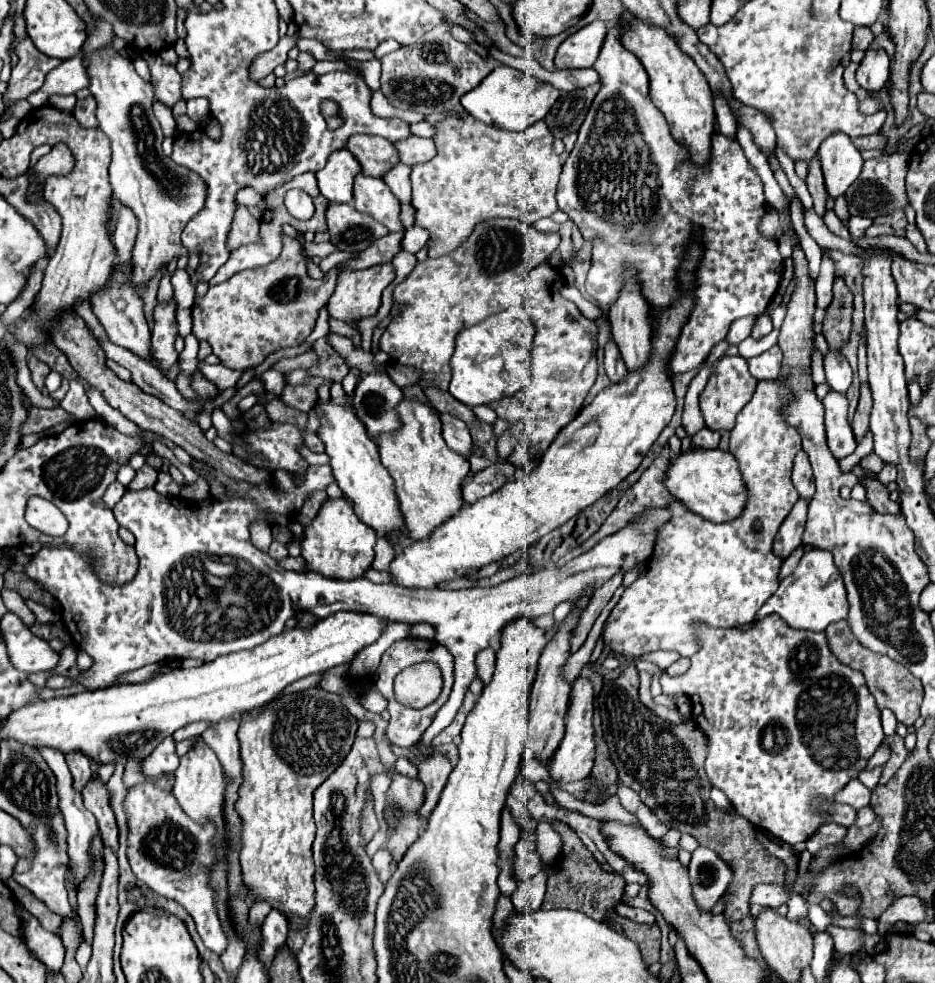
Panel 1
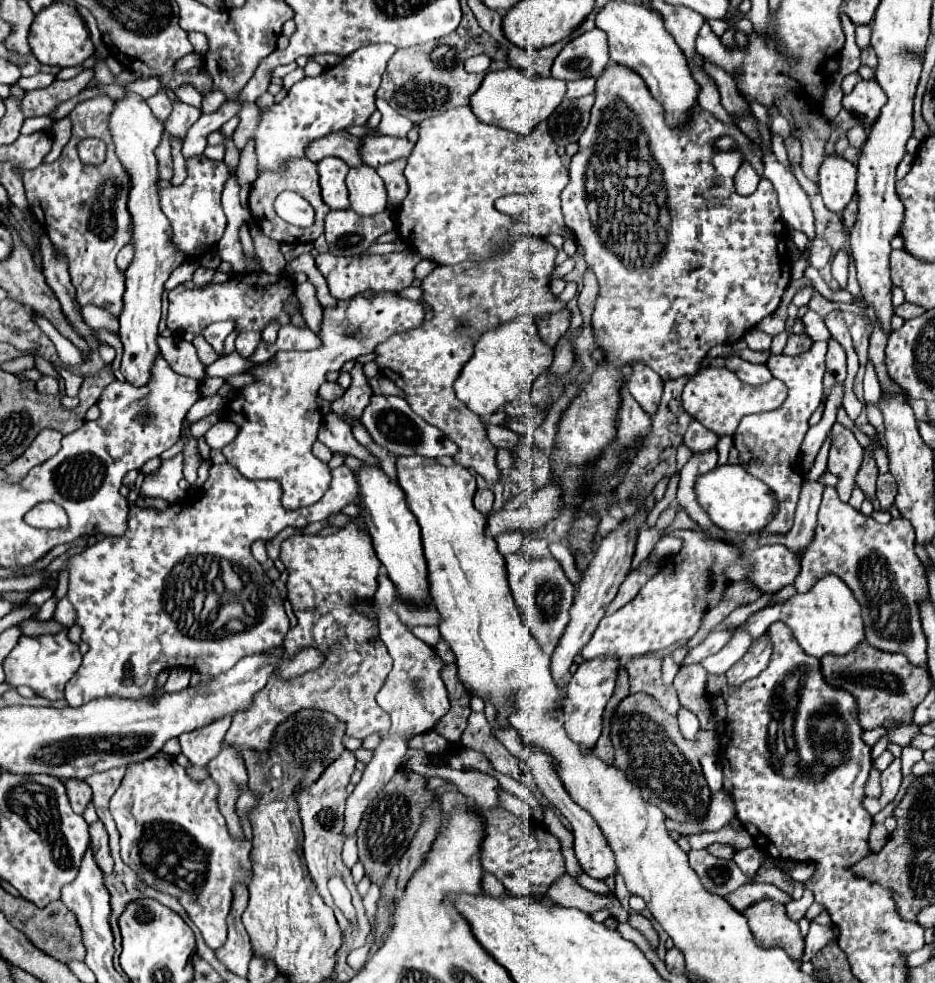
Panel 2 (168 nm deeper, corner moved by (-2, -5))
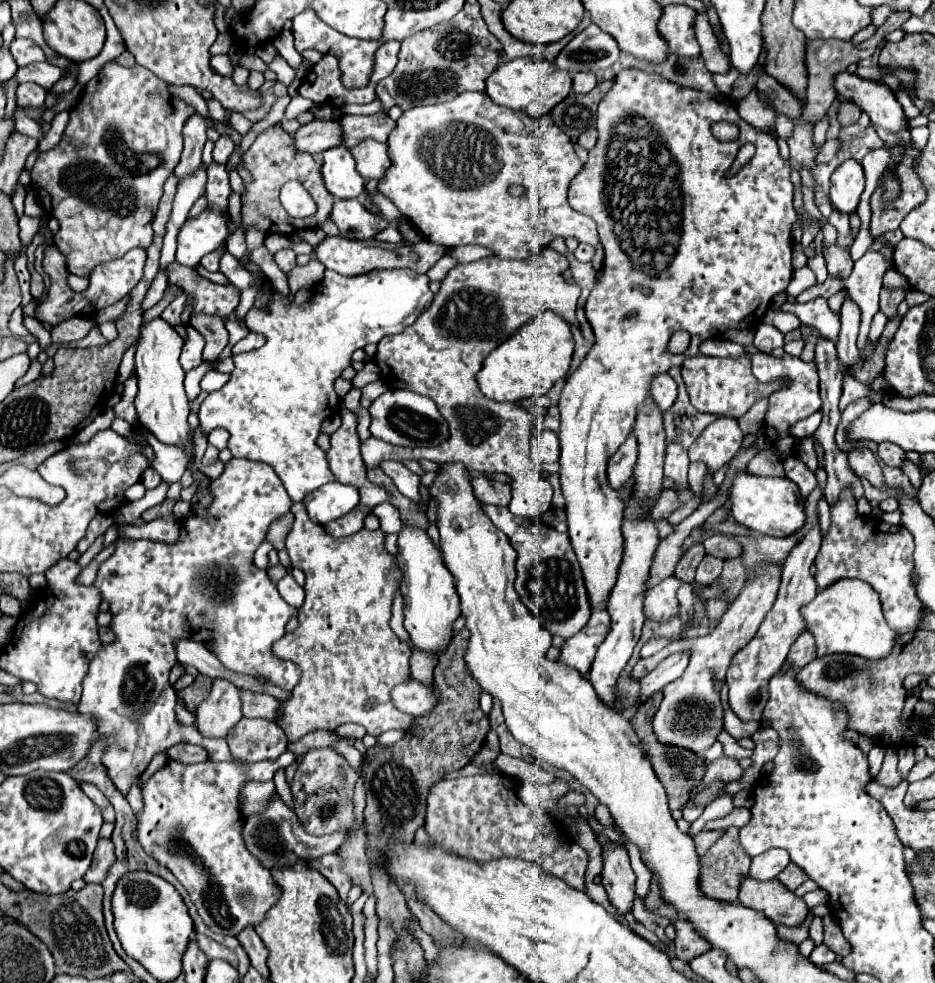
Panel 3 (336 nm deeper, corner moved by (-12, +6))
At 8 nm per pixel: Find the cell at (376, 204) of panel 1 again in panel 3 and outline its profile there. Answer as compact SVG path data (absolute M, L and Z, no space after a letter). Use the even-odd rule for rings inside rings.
M362 140L360 144L356 144L354 148L350 148L354 160L356 160L356 168L362 174L364 180L382 180L384 172L390 166L390 158L388 158L388 144L386 142L378 142L378 140Z

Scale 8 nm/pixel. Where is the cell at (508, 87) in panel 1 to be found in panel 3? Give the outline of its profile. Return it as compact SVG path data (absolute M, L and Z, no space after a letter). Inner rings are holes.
M516 58L500 64L492 76L486 80L486 94L494 104L510 108L514 112L526 112L532 118L550 114L550 110L560 104L572 92L572 72L556 68L548 60L538 58Z

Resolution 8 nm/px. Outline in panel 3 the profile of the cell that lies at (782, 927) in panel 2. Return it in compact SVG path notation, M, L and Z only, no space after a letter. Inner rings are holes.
M746 876L746 880L740 882L738 902L746 908L760 908L774 924L798 926L808 914L804 900L776 878L758 882L752 876Z

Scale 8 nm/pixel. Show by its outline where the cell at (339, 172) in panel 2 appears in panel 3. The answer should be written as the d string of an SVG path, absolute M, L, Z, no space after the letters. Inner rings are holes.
M334 146L334 148L326 150L324 152L324 164L320 168L320 174L322 174L322 180L324 180L326 190L336 200L342 200L342 198L358 198L364 192L364 178L356 172L356 162L352 160L352 154L350 154L348 148Z

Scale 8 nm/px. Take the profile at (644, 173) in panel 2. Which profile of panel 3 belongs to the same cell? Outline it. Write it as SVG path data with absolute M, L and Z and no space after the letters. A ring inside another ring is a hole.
M622 70L598 106L596 128L600 134L598 144L590 150L584 170L572 180L568 192L570 206L580 214L592 216L598 224L604 248L602 276L584 306L596 342L584 362L566 378L558 402L562 422L558 432L560 482L566 498L568 536L578 556L592 608L606 604L616 584L624 550L620 530L624 502L608 486L608 458L630 436L636 412L648 396L652 376L696 356L698 344L706 338L722 336L730 328L756 328L762 322L770 300L790 284L794 272L790 262L790 226L798 220L792 208L790 164L780 156L772 136L756 132L738 116L736 102L728 96L680 88L642 70ZM722 120L740 128L736 140L720 142L714 138L712 124ZM746 142L756 146L754 158L734 178L724 178L738 148ZM648 228L650 244L644 244L644 230ZM684 256L688 256L688 272L684 272ZM678 330L686 330L692 338L684 354L668 352L668 340Z

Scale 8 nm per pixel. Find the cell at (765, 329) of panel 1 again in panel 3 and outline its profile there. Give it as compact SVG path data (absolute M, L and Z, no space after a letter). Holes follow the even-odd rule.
M760 324L760 326L756 328L754 346L756 346L760 352L772 352L772 350L784 346L784 334L782 334L778 328L774 328L774 326Z

